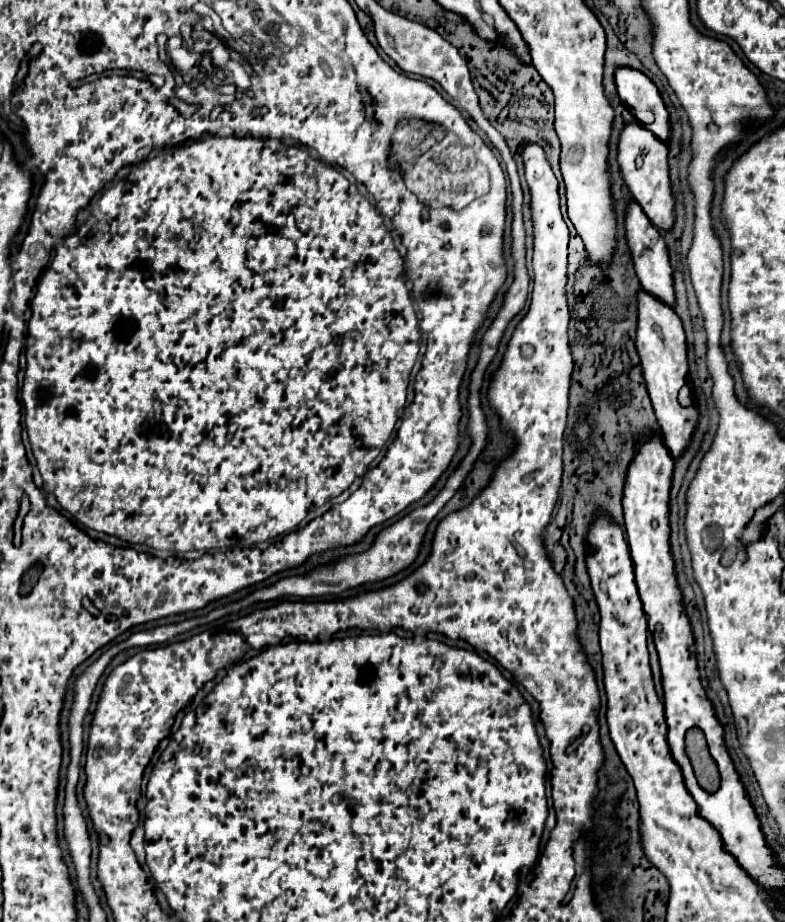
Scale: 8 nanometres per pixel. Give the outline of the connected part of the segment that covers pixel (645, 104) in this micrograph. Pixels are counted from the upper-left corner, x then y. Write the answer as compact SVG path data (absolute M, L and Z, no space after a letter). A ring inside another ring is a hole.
M617 68L615 72L615 84L621 102L635 112L651 110L655 114L655 122L645 126L649 132L653 132L661 142L669 142L671 138L671 124L669 124L669 112L659 96L657 86L639 70L633 68Z

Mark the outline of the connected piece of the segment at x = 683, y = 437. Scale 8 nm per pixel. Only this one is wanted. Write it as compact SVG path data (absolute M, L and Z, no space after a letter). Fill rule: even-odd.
M643 290L639 292L637 352L641 356L643 376L645 376L647 390L649 390L653 408L655 408L661 438L663 438L669 454L673 456L673 460L677 460L683 454L683 450L689 446L691 436L699 422L699 412L695 408L683 408L677 402L677 394L687 384L687 372L689 372L687 340L685 340L685 330L683 330L681 318L675 314L675 310Z

